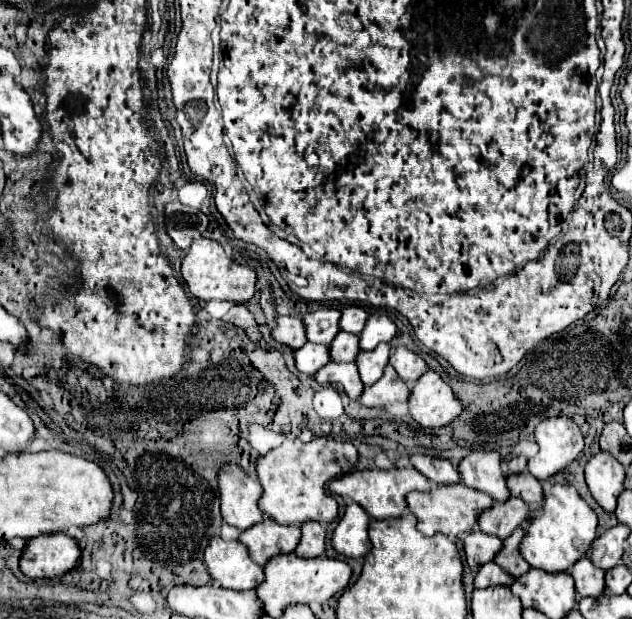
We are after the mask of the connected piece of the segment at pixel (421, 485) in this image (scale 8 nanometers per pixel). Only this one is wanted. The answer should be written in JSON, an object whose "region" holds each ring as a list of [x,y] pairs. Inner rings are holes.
{"region":[[[391,468],[391,470],[363,470],[363,472],[351,472],[341,478],[335,478],[329,486],[331,494],[337,494],[341,498],[349,498],[363,506],[371,518],[383,520],[383,518],[399,518],[407,510],[407,494],[417,492],[431,492],[433,484],[427,480],[421,472],[415,468]]]}

